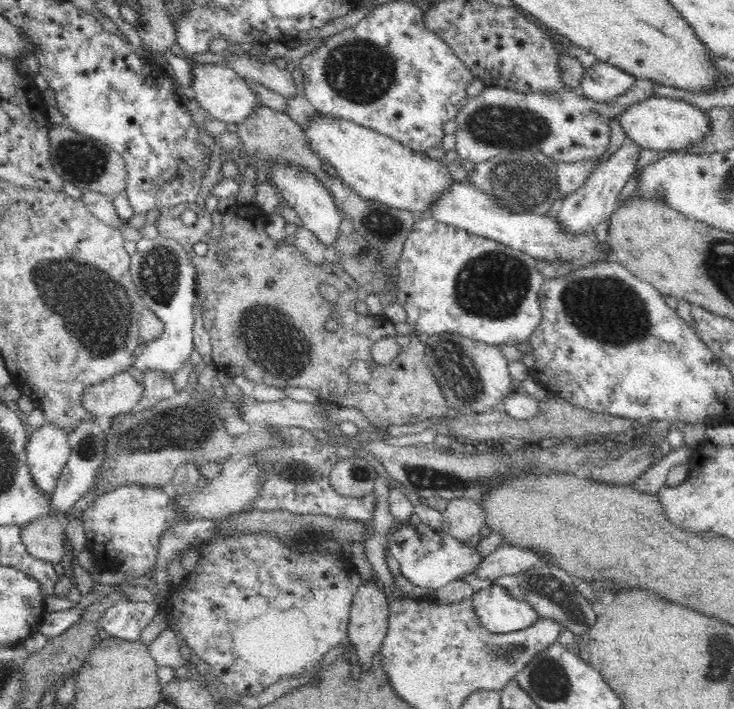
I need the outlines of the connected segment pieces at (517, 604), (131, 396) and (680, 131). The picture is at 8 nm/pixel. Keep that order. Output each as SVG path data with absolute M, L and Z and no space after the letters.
M496 582L474 592L470 599L484 628L494 634L524 630L539 619L531 604L514 598Z
M124 370L116 376L109 378L108 380L89 386L81 396L81 401L83 407L93 416L102 416L102 414L106 414L106 416L116 417L118 414L127 414L131 412L131 408L142 398L144 386L143 383L138 383L127 370Z
M651 97L642 102L637 102L626 107L626 110L619 114L617 120L627 136L627 140L635 142L644 150L667 150L670 152L680 151L684 146L700 142L710 130L710 121L702 108L698 108L683 100L664 97Z

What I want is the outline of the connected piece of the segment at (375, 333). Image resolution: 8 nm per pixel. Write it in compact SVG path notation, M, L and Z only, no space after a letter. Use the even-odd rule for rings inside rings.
M196 201L182 203L175 207L162 209L156 227L160 236L171 238L179 242L187 250L196 267L197 287L196 302L201 306L201 320L205 329L211 336L214 364L223 369L230 376L245 376L258 384L267 384L276 388L311 388L318 392L321 402L334 402L340 406L354 407L370 419L372 424L386 430L389 426L401 426L415 422L432 421L434 418L444 416L450 409L446 395L442 392L434 373L425 361L426 342L418 339L417 334L402 335L394 329L394 323L389 319L376 320L371 315L362 315L356 311L356 302L360 301L356 292L361 287L345 270L332 258L324 260L322 266L310 262L295 245L288 244L286 240L277 241L267 236L264 232L264 222L258 218L258 224L240 217L236 213L223 213L222 236L218 240L210 236L214 230L211 213ZM185 210L193 210L197 220L194 226L185 226L182 214ZM196 242L204 242L207 253L198 256L193 252ZM216 252L225 252L229 256L229 263L224 267L217 261ZM328 283L336 288L338 299L336 303L328 303L318 286ZM332 316L338 324L336 331L326 331L326 319ZM394 337L400 344L400 352L396 358L387 365L373 362L370 350L372 345L381 338ZM352 360L364 360L372 364L371 380L366 384L357 384L350 381L348 368Z

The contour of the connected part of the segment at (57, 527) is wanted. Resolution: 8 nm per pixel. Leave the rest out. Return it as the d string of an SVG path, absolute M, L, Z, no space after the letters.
M46 514L22 527L22 541L32 557L57 565L64 558L65 526L59 515Z

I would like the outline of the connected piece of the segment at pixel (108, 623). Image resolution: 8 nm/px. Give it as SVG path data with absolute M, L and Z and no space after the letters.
M133 599L110 606L104 616L98 620L98 626L112 637L139 640L140 633L148 624L160 606L151 602L135 602Z

